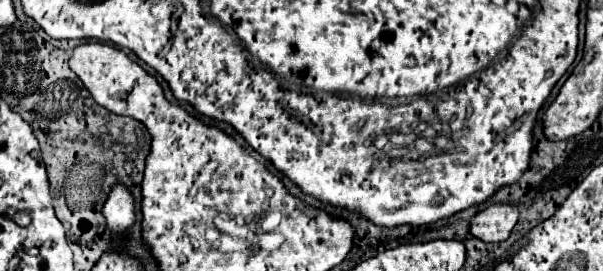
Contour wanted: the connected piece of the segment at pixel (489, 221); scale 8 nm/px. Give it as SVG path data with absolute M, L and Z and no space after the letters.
M491 204L469 220L469 234L481 242L503 242L519 220L519 210L511 204Z

